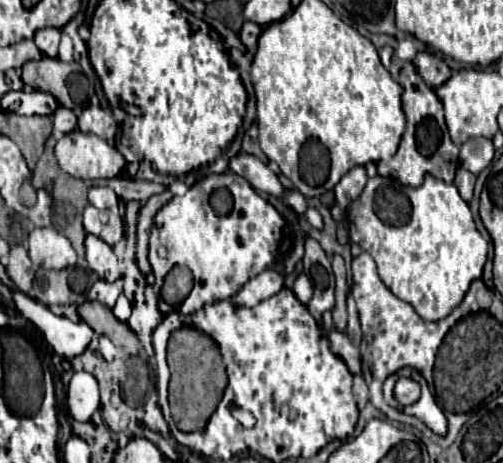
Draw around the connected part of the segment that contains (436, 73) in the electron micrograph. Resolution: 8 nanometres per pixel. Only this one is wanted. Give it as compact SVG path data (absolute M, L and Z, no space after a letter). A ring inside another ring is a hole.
M424 51L424 53L418 53L418 57L414 59L414 63L416 63L420 75L424 77L424 81L426 81L432 89L440 87L440 85L442 85L444 81L448 81L450 75L452 75L452 71L450 71L450 67L444 63L444 59L440 59L440 57L432 55L432 53L426 53L426 51Z

